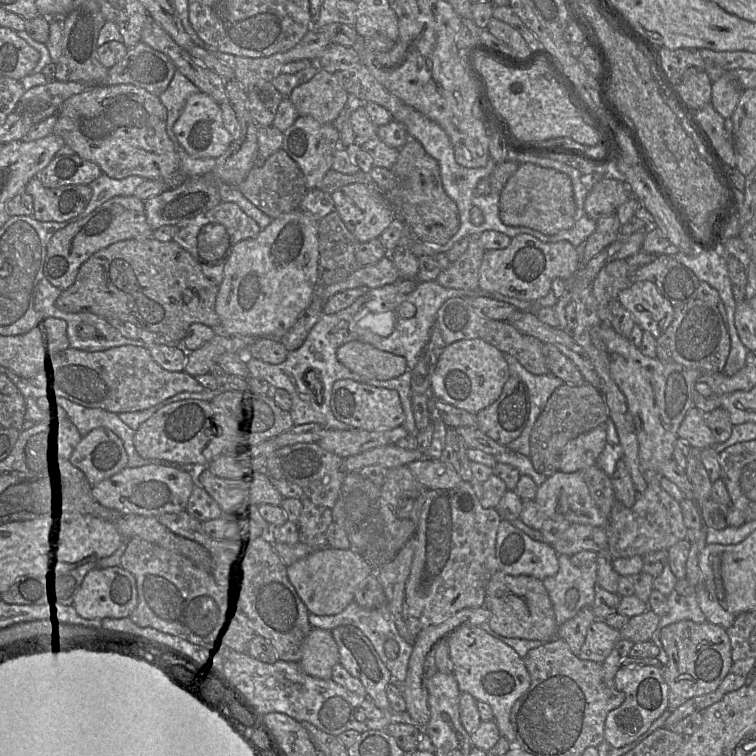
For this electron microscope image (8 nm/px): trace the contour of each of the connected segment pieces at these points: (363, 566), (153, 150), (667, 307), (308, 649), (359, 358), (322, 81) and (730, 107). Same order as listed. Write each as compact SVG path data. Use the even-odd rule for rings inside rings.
M325 547L287 567L287 577L309 613L331 616L342 612L352 601L360 584L373 572L363 557L352 549Z
M132 84L95 85L79 94L75 94L69 97L61 104L61 107L57 113L57 123L54 127L53 133L60 136L64 140L65 144L71 147L74 152L78 154L81 158L97 164L101 168L102 173L108 175L111 178L123 179L129 176L140 176L145 178L146 180L163 181L170 188L175 188L181 185L187 179L187 176L181 173L180 157L178 152L175 150L173 142L168 136L166 130L166 122L167 109L161 102L158 95Z
M650 281L633 282L618 295L618 302L626 308L643 331L660 337L674 319L674 308Z
M312 628L301 646L300 668L312 677L329 680L339 660L338 646L331 631Z
M356 340L341 345L336 356L349 370L370 379L388 380L407 371L406 360L402 356Z
M323 69L288 96L299 116L311 116L323 124L334 123L350 102L350 95L338 78Z
M725 73L712 82L711 104L724 119L730 118L742 92L739 82L730 73Z

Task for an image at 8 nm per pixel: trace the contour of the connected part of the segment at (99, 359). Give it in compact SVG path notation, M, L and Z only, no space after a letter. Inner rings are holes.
M135 345L96 352L68 348L58 363L42 369L29 381L69 402L116 414L148 409L181 392L204 390L193 376L163 369L148 349Z

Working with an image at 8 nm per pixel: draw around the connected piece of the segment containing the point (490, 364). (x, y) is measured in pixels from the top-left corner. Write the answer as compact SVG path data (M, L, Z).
M465 339L446 345L430 376L430 397L470 413L477 413L500 396L510 377L503 353L486 341Z

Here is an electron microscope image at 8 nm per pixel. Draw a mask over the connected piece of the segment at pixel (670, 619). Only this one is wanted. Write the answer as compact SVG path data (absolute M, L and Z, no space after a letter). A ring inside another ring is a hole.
M673 590L667 597L667 601L669 612L667 615L660 617L658 627L651 638L651 642L659 649L657 659L664 667L668 662L668 656L660 641L661 630L670 624L680 621L692 621L697 624L703 624L707 621L699 607L696 592L693 595L683 597Z

